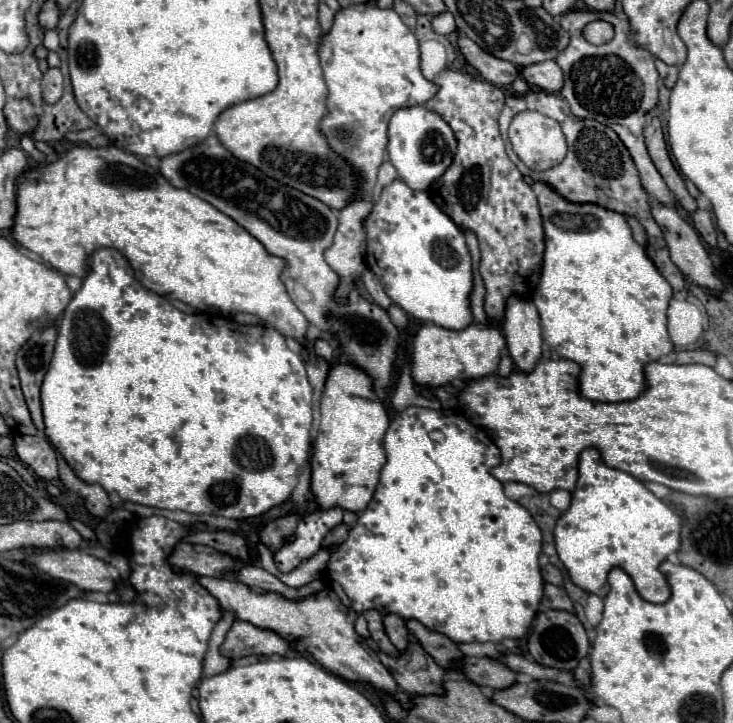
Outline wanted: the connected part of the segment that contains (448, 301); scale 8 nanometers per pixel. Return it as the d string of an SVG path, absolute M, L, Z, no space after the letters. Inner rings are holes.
M394 180L382 190L380 200L372 208L372 216L366 222L366 230L368 268L378 276L384 292L394 304L418 320L448 330L464 330L472 324L470 292L474 274L464 232L426 192L416 192L402 180ZM384 222L388 226L382 226Z

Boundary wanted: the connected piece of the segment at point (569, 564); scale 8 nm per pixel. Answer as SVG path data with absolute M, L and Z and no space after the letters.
M596 448L580 454L580 478L572 492L572 504L556 524L554 538L560 560L572 582L586 592L606 596L606 576L612 568L622 568L634 580L636 590L648 602L660 604L670 598L670 584L658 566L668 554L680 548L682 518L660 498L656 498L638 478L608 468Z

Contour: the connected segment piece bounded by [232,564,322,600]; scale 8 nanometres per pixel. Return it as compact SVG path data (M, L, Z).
M240 564L240 570L232 574L234 580L244 582L246 586L260 590L260 592L276 592L288 600L300 600L312 592L318 592L322 588L320 582L312 582L308 586L302 588L290 588L284 582L280 582L276 576L272 576L270 572L266 572L264 568L258 568L254 564Z

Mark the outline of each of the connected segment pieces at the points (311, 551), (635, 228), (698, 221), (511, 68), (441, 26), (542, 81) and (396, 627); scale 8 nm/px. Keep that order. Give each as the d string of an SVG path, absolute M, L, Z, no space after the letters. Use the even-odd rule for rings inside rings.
M340 506L328 508L328 510L318 508L306 518L302 518L296 528L296 540L284 544L284 548L274 552L276 568L288 574L296 570L300 562L312 558L320 550L324 536L342 522L342 512L344 510Z
M628 216L626 218L628 220L628 224L630 224L630 228L632 228L632 234L634 234L634 240L638 242L638 244L646 244L646 232L644 232L644 226L636 220L636 218L632 218L632 216Z
M696 210L694 216L692 216L692 220L694 220L694 226L696 226L696 230L700 232L700 236L702 236L710 246L716 246L716 230L714 230L710 212L706 212L706 210Z
M458 32L458 44L460 44L460 50L462 50L464 58L490 84L508 86L520 76L520 68L516 68L512 62L506 62L506 60L500 60L500 58L494 58L492 54L486 54L476 42L468 40L468 36L464 36L464 32Z
M444 12L444 14L440 14L440 16L434 16L434 18L432 18L432 26L434 26L434 30L436 30L438 34L442 34L442 36L448 36L448 34L456 32L456 24L454 24L454 18L452 18L450 12Z
M546 60L522 68L522 78L530 86L542 88L546 92L560 92L560 88L564 86L564 72L560 72L560 66L554 60Z
M384 616L384 626L386 626L386 634L388 638L392 640L392 644L404 652L404 648L408 646L408 628L406 628L406 622L400 618L400 616Z

